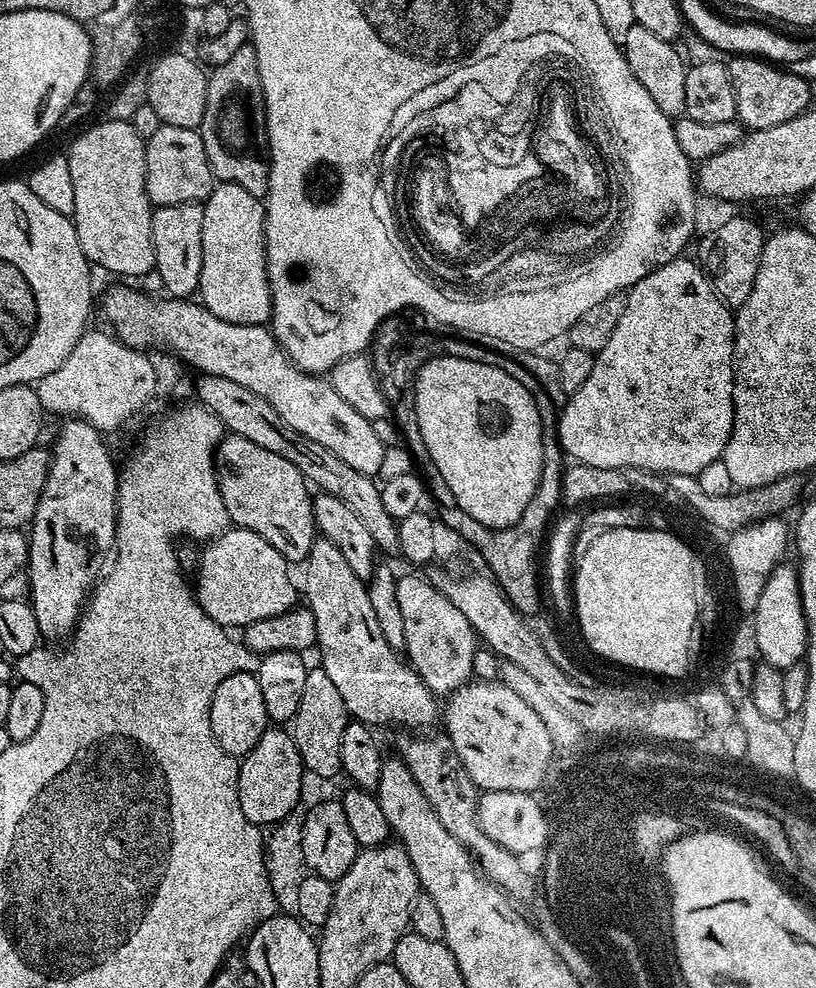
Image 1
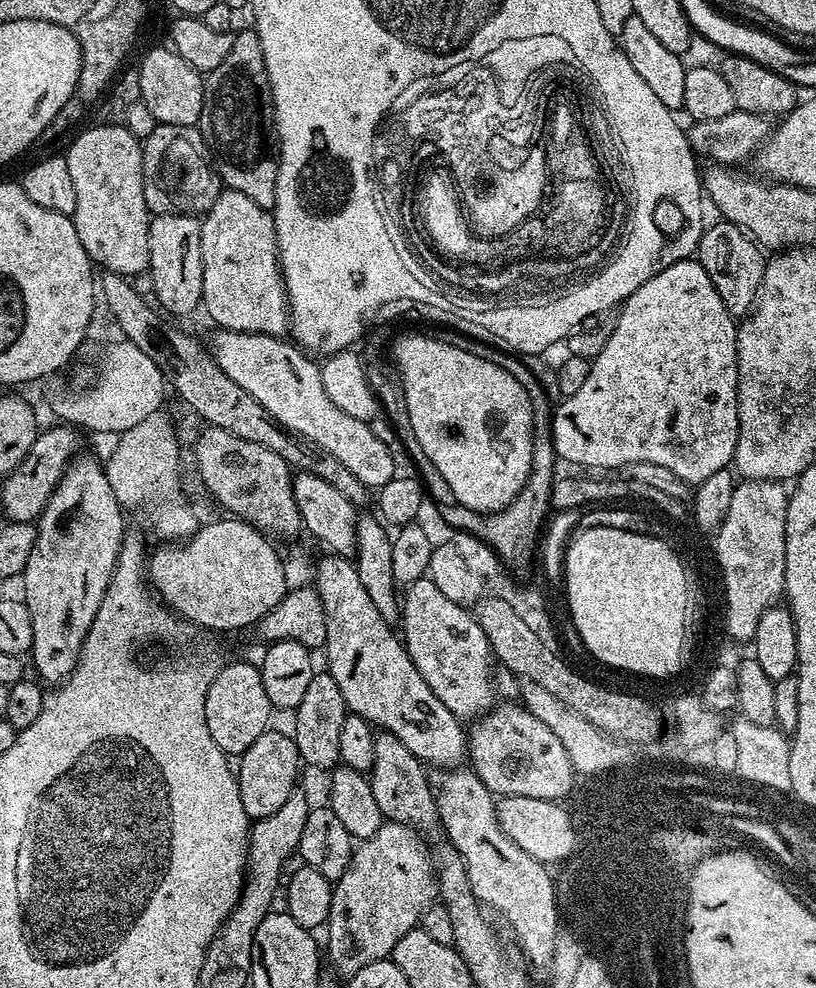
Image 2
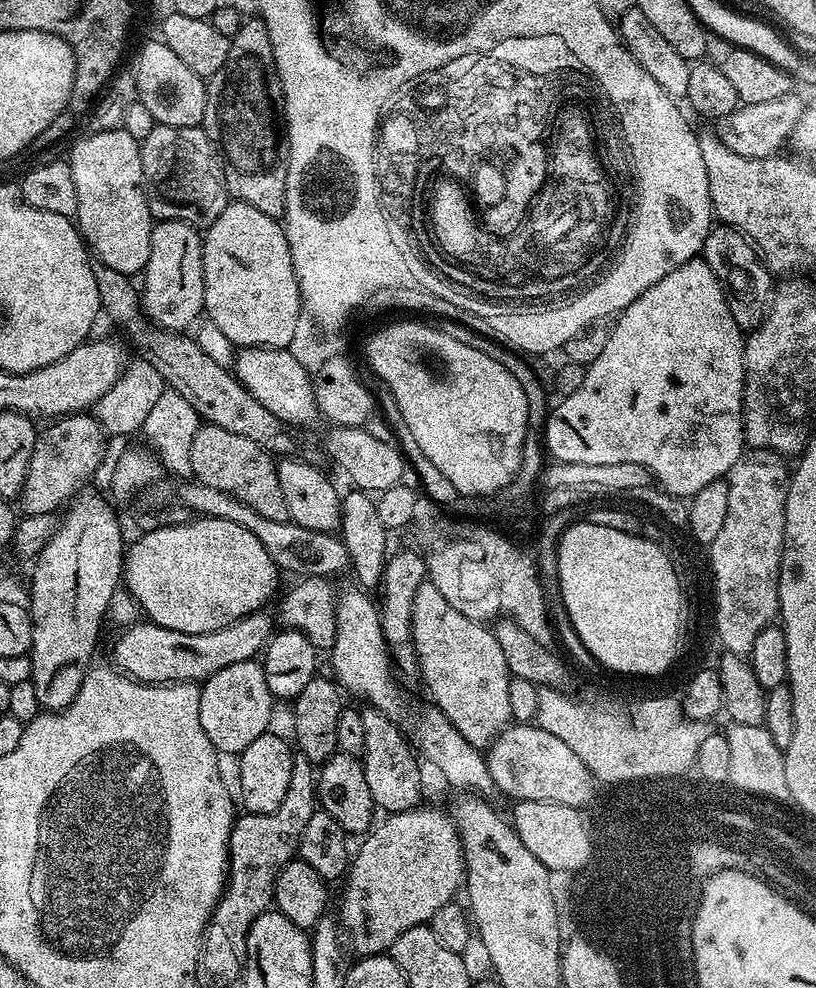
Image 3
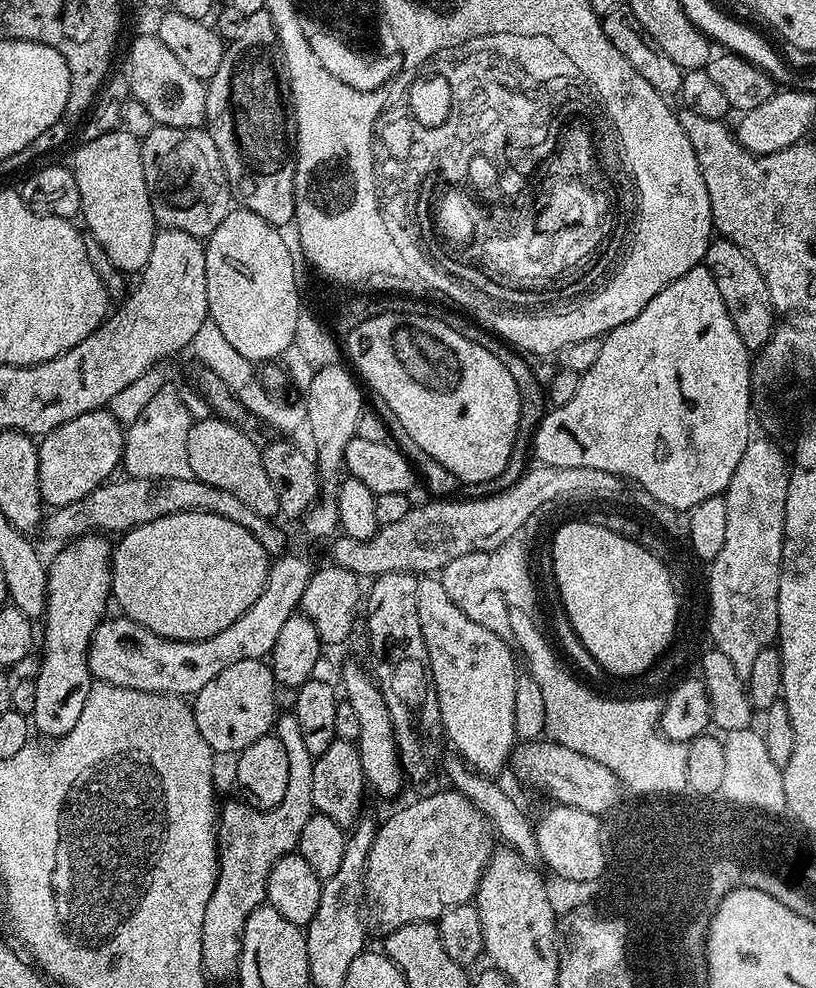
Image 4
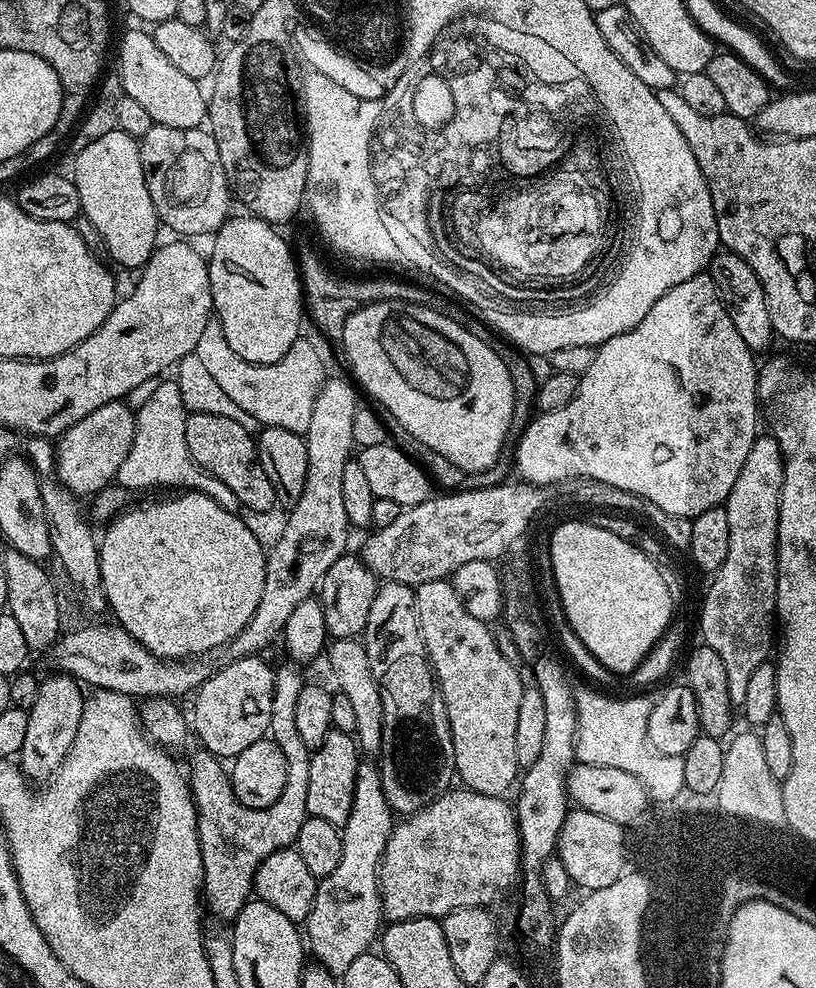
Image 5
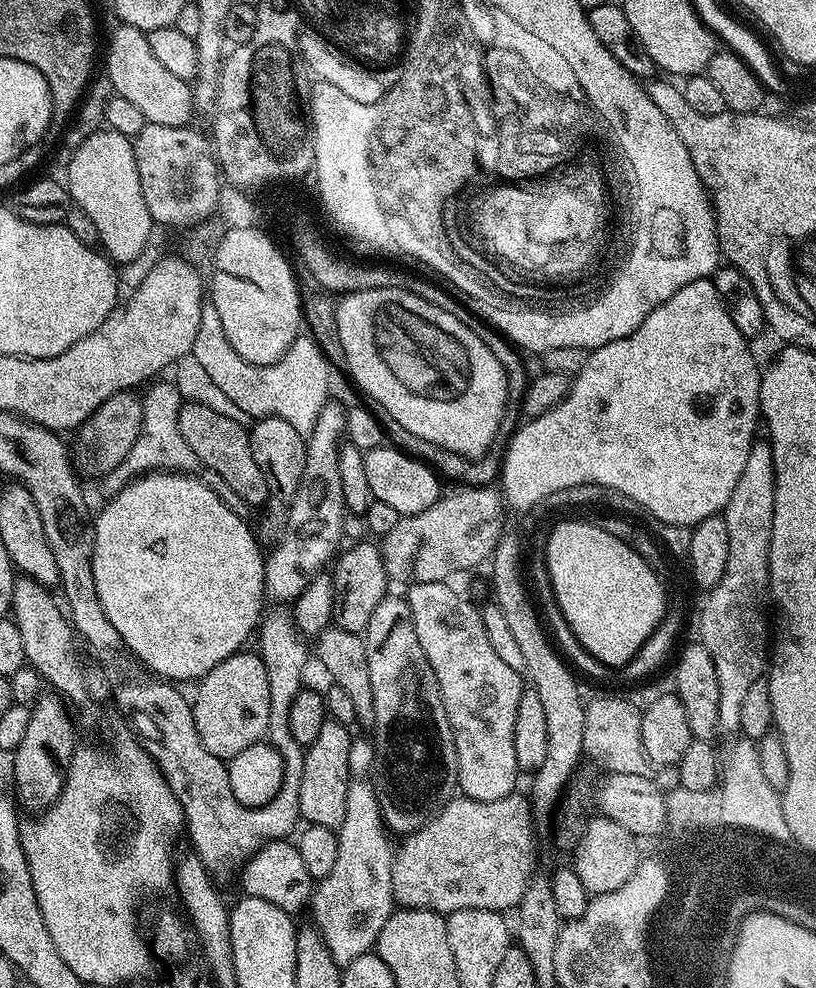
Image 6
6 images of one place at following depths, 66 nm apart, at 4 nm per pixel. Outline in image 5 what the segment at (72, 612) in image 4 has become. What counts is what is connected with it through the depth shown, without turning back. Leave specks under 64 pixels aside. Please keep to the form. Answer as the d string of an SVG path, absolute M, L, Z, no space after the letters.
M68 674L56 675L58 676L43 677L40 680L38 698L34 698L34 706L27 709L26 739L22 741L18 763L21 772L32 782L37 782L36 780L47 782L55 776L70 746L74 746L74 738L78 734L78 722L82 722L85 689Z

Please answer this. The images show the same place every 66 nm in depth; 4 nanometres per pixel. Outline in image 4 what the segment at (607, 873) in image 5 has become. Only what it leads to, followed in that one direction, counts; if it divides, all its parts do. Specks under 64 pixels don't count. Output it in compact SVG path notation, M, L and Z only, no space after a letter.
M556 804L540 821L535 821L534 829L539 859L548 863L551 873L557 877L599 881L605 875L598 843L604 836L601 817L586 810L578 810L574 806Z

